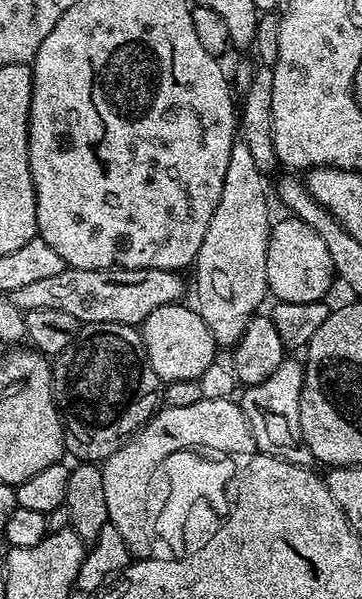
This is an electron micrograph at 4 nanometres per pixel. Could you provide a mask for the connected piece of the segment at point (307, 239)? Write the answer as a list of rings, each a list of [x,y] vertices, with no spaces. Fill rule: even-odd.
[[[283,216],[283,221],[275,220],[268,239],[268,283],[267,290],[275,293],[278,301],[288,303],[312,303],[321,301],[333,285],[336,274],[332,255],[320,239],[318,232],[298,217]]]

